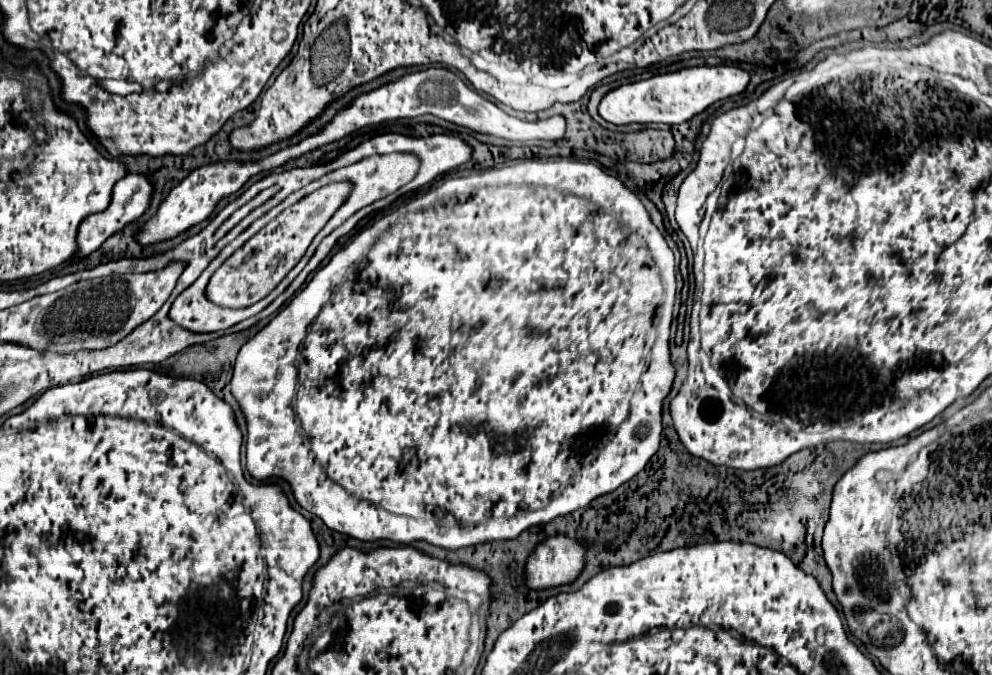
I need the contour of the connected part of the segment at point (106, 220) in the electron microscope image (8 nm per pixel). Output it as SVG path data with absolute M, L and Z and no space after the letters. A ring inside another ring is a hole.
M128 174L126 178L118 180L116 186L114 186L114 192L112 192L110 206L102 214L88 216L80 224L80 228L78 228L78 252L76 252L76 256L80 256L80 258L88 256L90 252L98 250L106 242L106 238L110 238L112 234L120 232L126 224L136 222L150 208L152 194L154 194L154 186L152 186L152 182L150 182L150 178L146 174Z

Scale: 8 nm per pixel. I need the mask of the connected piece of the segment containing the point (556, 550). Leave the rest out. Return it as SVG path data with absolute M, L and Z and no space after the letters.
M554 536L538 544L526 564L528 586L542 590L570 584L584 568L584 546L574 538Z

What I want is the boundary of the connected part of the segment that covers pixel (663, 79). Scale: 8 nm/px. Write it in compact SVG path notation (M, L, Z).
M692 66L692 68L682 68L676 72L668 74L658 74L648 80L632 82L618 86L610 90L602 102L598 111L600 116L616 126L622 124L682 124L690 120L694 114L702 112L710 104L714 104L720 98L728 98L734 94L744 92L748 86L750 76L736 68L736 66Z

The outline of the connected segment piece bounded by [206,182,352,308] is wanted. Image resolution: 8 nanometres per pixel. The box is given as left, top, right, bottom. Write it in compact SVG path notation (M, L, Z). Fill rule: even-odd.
M332 182L308 196L300 202L286 208L278 214L268 226L264 226L256 236L252 236L242 248L238 248L210 278L206 286L206 298L222 308L246 308L268 296L276 284L300 262L304 252L308 250L314 236L324 228L324 224L332 218L332 214L348 200L352 192L350 182ZM246 284L246 288L242 288ZM258 292L258 296L254 296Z

